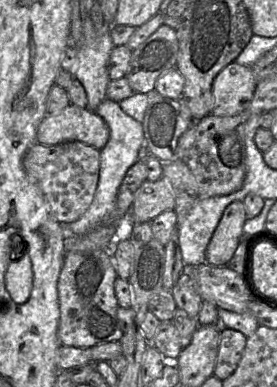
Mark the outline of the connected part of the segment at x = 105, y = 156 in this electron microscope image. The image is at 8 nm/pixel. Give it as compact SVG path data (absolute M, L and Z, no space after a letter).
M133 93L119 103L104 99L95 110L109 128L109 139L100 151L99 178L93 201L78 220L63 225L67 235L84 235L106 223L114 215L119 187L128 169L138 161L138 152L144 143L142 121L147 107L148 94Z

